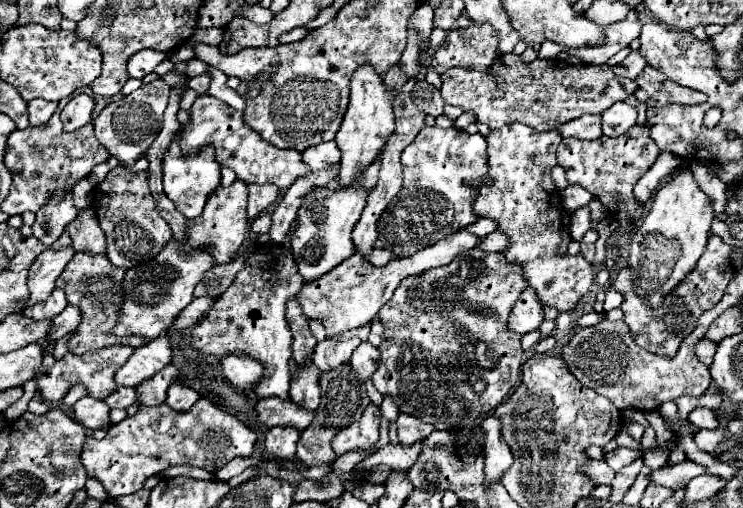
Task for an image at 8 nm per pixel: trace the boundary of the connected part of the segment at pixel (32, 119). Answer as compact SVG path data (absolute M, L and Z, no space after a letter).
M35 98L35 100L31 100L31 102L27 104L29 124L31 124L31 126L47 124L55 110L57 110L57 102L47 102L47 100L43 100L43 98Z

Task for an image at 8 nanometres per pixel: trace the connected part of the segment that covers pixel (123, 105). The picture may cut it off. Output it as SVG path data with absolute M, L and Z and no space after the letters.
M163 78L143 84L139 90L133 94L125 96L121 102L109 104L97 118L95 124L95 134L97 140L109 150L111 156L115 156L123 166L135 164L149 148L153 142L153 136L157 136L157 128L161 128L161 116L163 110L167 108L167 98L169 98L169 86Z

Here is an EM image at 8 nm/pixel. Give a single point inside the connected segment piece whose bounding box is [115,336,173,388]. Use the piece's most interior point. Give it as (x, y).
(146, 361)

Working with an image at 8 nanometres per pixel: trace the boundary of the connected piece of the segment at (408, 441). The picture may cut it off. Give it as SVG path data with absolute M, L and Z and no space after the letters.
M399 414L399 418L397 418L397 434L399 434L399 444L401 446L413 446L415 442L429 436L433 430L435 428L431 424L425 424L415 416Z

